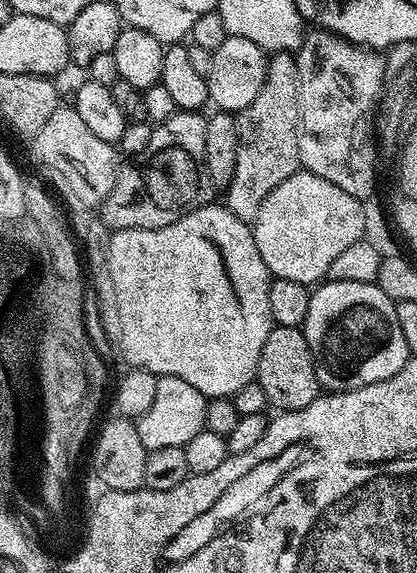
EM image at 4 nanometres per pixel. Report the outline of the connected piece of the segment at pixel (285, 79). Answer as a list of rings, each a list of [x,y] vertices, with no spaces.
[[[275,52],[266,61],[266,77],[264,78],[264,86],[260,86],[260,94],[256,94],[256,98],[236,116],[238,122],[238,145],[236,146],[236,174],[232,174],[232,182],[224,189],[224,203],[228,210],[232,210],[232,214],[236,214],[236,218],[252,222],[260,214],[260,206],[264,206],[264,198],[268,198],[268,194],[272,194],[272,190],[276,190],[276,186],[280,186],[280,182],[284,182],[284,178],[292,178],[294,172],[300,168],[300,125],[302,118],[298,109],[298,61],[289,52]]]

